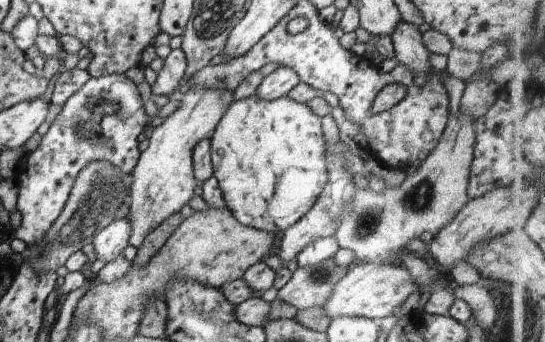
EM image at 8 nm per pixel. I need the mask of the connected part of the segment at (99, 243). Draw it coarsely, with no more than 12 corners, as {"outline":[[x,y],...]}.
{"outline":[[113,221],[93,238],[95,256],[113,262],[129,246],[131,224]]}

